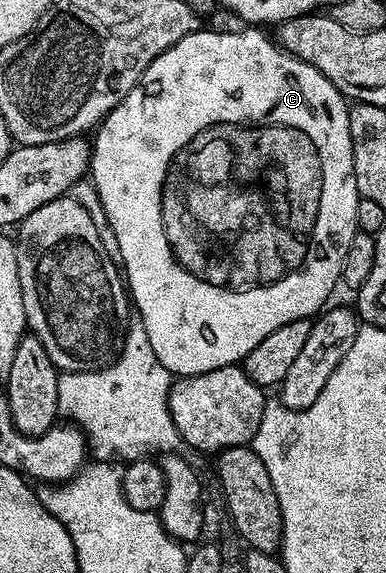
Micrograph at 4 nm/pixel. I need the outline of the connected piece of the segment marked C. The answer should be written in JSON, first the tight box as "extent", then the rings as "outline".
{"extent":[89,27,359,377],"outline":[[[207,27],[185,35],[181,43],[173,43],[169,51],[157,55],[149,63],[141,79],[125,95],[125,99],[99,122],[93,133],[89,180],[105,207],[113,235],[117,235],[124,259],[122,272],[137,319],[149,335],[157,359],[172,375],[192,377],[217,367],[239,365],[265,335],[273,335],[277,327],[285,327],[297,319],[311,319],[328,304],[335,284],[343,276],[345,251],[357,231],[359,192],[353,171],[353,118],[347,114],[348,98],[340,93],[317,67],[297,59],[280,49],[259,27],[243,27],[240,33],[214,33]]]}

